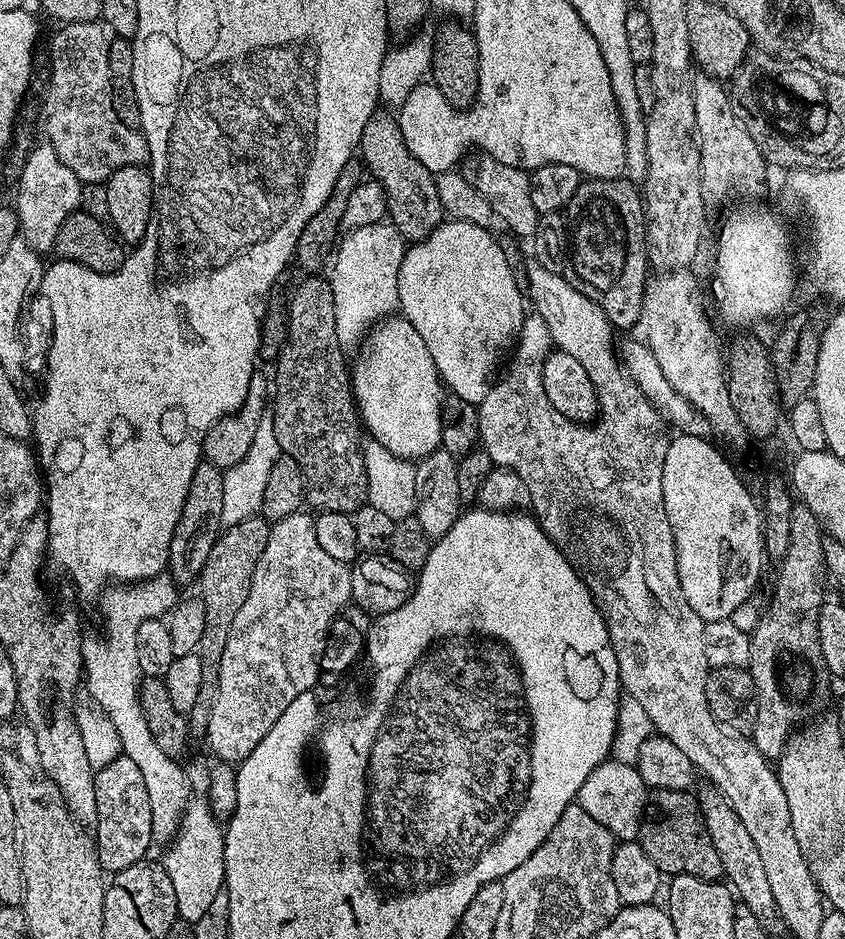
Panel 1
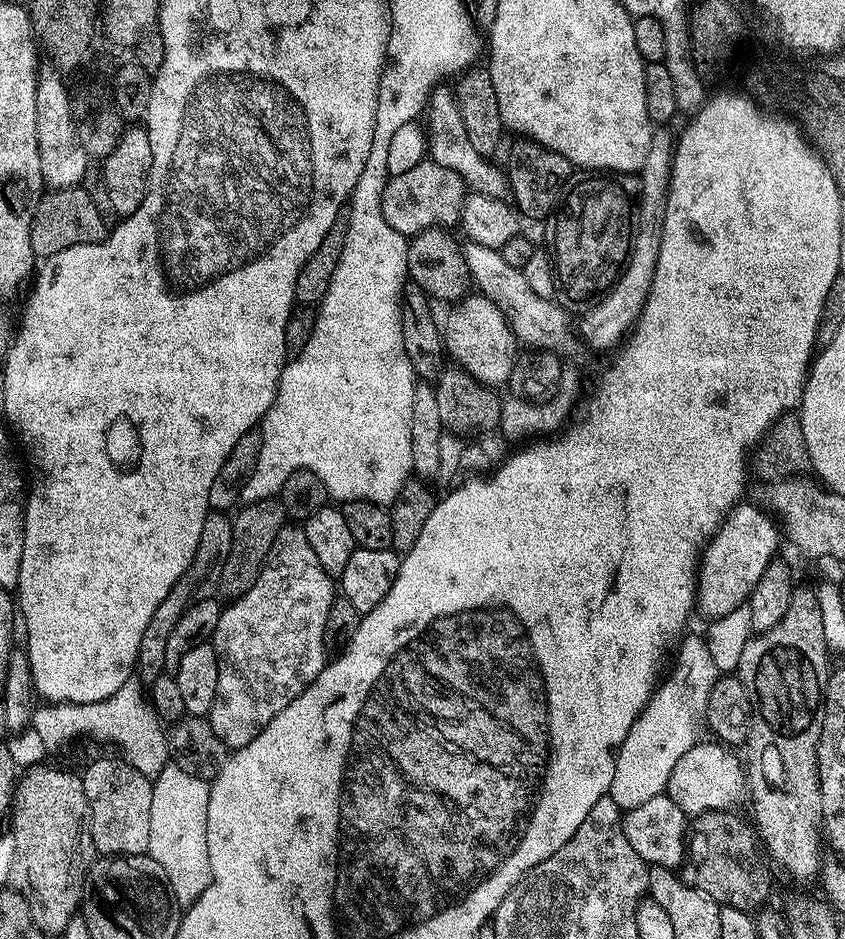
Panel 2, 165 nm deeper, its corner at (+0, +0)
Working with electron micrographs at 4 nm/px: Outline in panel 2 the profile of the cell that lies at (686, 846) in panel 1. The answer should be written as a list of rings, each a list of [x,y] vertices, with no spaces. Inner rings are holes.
[[[732,810],[703,812],[691,821],[686,836],[687,863],[679,869],[678,875],[685,884],[702,890],[702,894],[721,906],[734,906],[743,912],[755,913],[765,903],[763,900],[767,898],[772,884],[760,861],[762,848],[757,835],[734,813]]]

